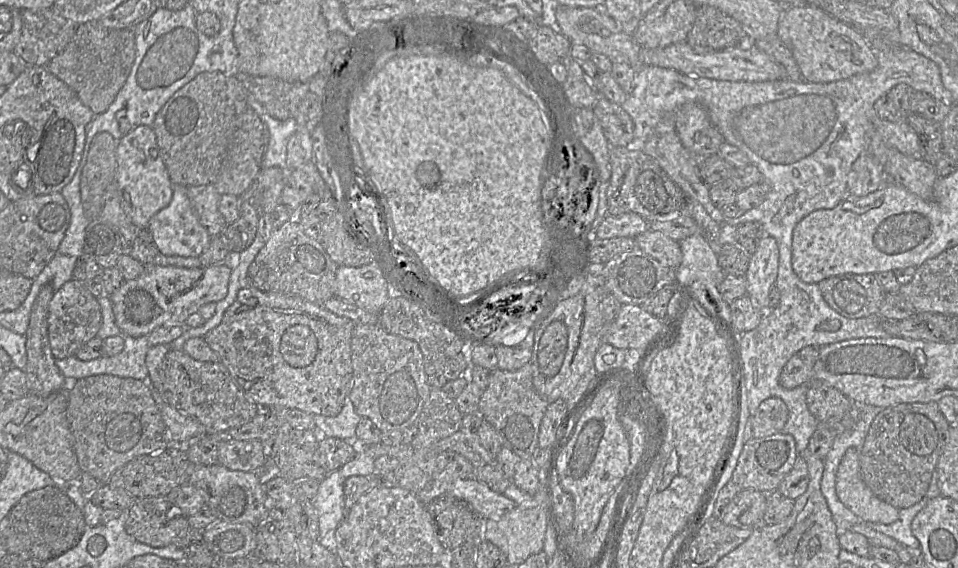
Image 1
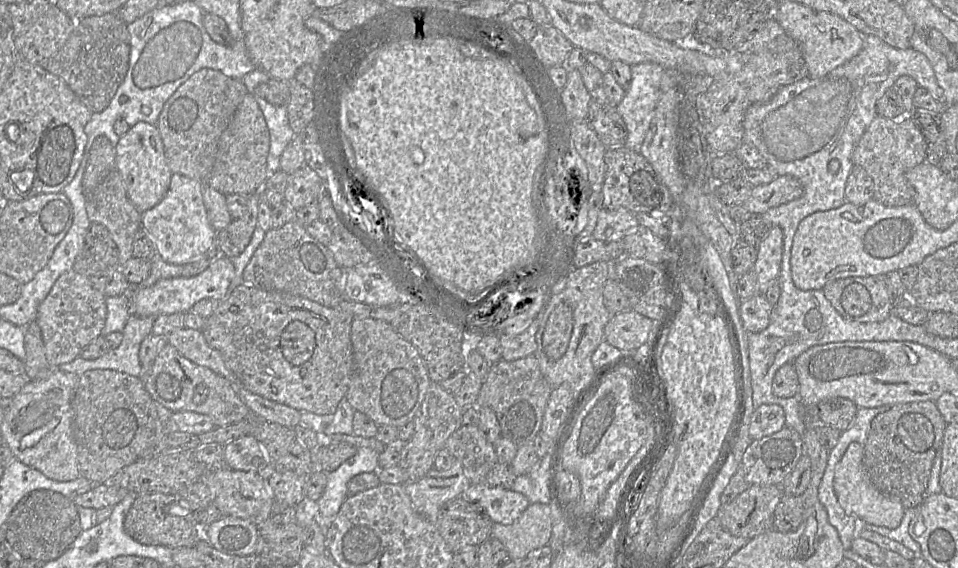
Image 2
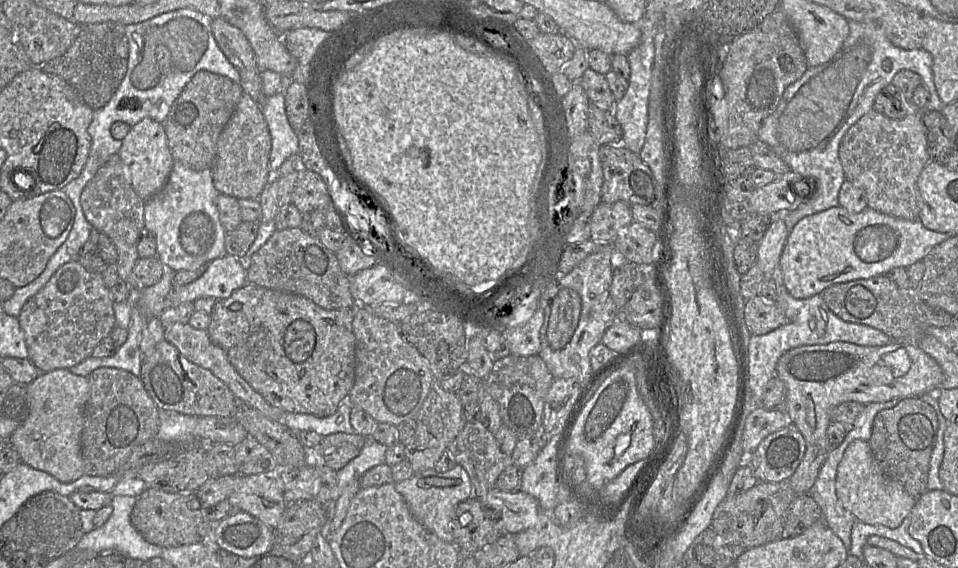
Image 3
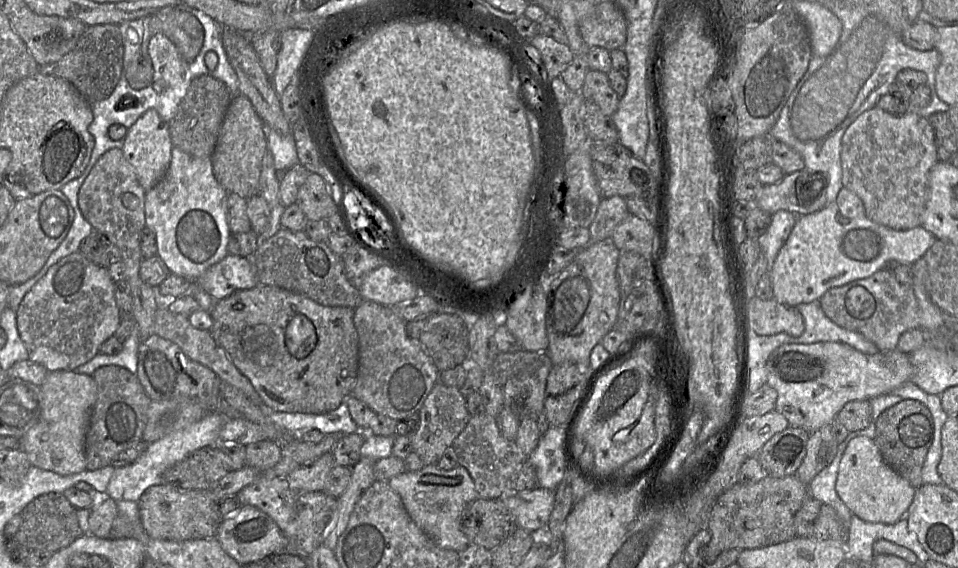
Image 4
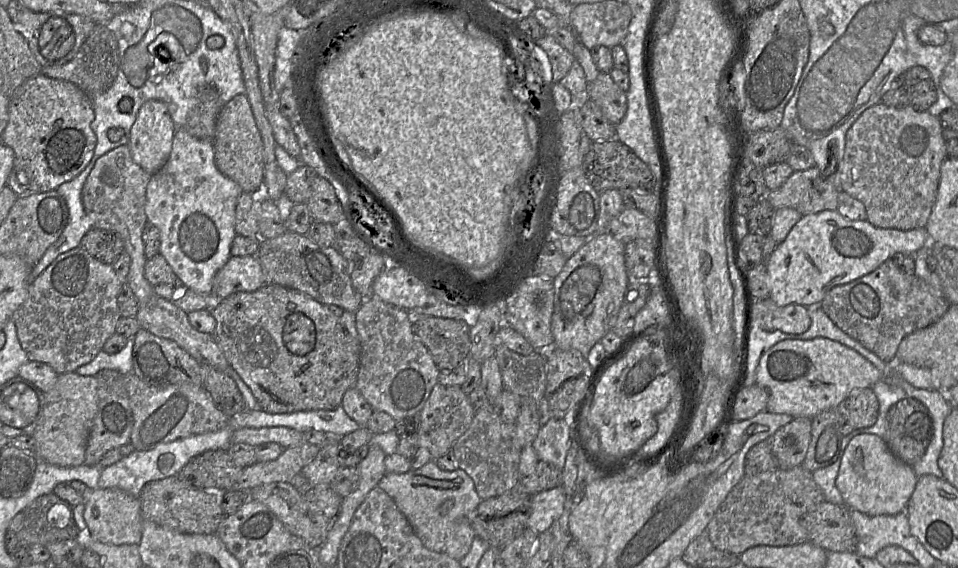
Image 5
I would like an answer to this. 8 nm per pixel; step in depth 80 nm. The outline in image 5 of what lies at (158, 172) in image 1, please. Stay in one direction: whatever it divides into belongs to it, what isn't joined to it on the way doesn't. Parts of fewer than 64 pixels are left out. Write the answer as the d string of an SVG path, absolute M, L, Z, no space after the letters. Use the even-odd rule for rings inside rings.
M143 103L128 133L127 145L133 161L150 175L157 172L169 157L175 131L165 103Z

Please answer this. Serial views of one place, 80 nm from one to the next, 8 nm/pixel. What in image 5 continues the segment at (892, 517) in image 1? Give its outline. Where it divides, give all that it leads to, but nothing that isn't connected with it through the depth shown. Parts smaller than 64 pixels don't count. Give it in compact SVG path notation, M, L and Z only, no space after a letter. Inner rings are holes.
M861 434L852 438L844 451L836 487L849 509L868 515L893 515L906 511L917 480L912 467L895 457L880 436Z

